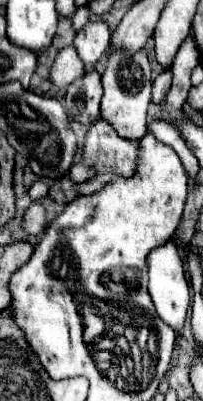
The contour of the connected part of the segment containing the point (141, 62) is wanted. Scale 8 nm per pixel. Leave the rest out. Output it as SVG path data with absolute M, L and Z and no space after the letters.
M145 51L135 55L119 57L111 55L107 69L101 75L103 83L103 101L101 117L115 127L115 131L125 139L141 139L147 133L147 107L151 103L151 67Z

